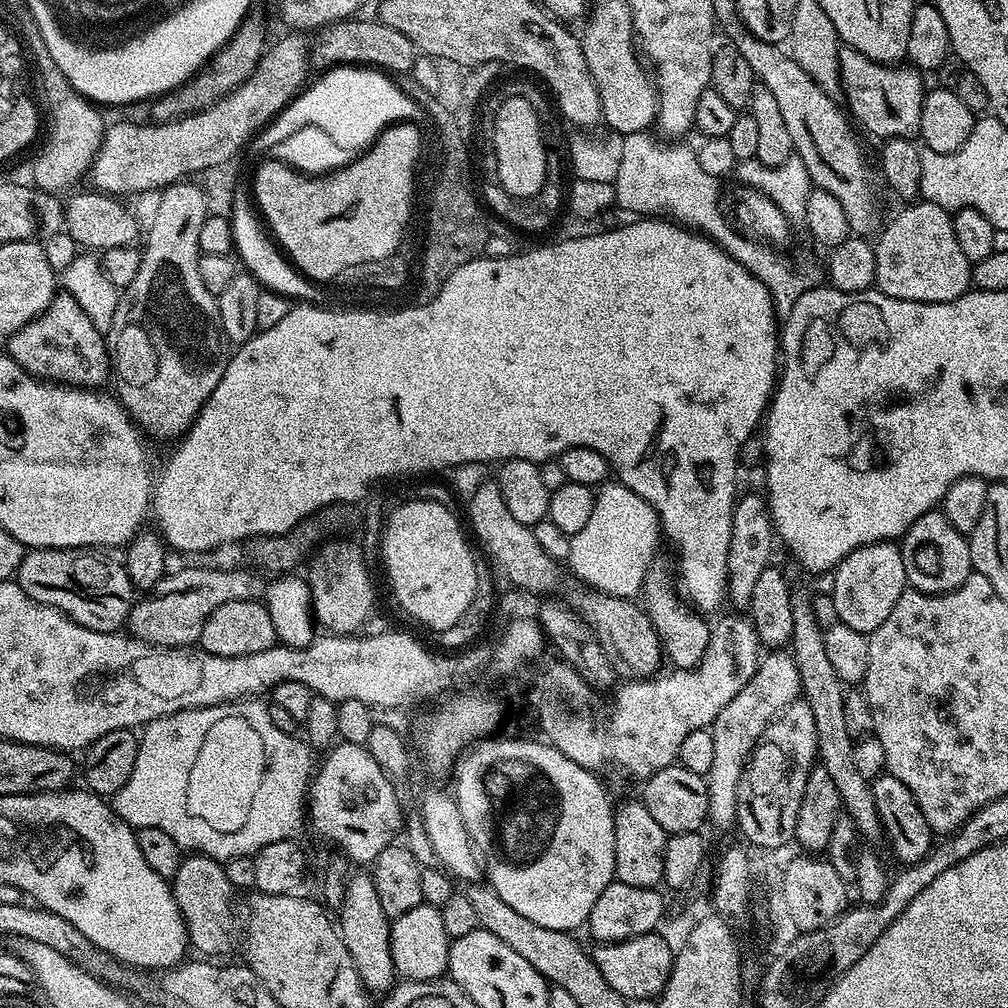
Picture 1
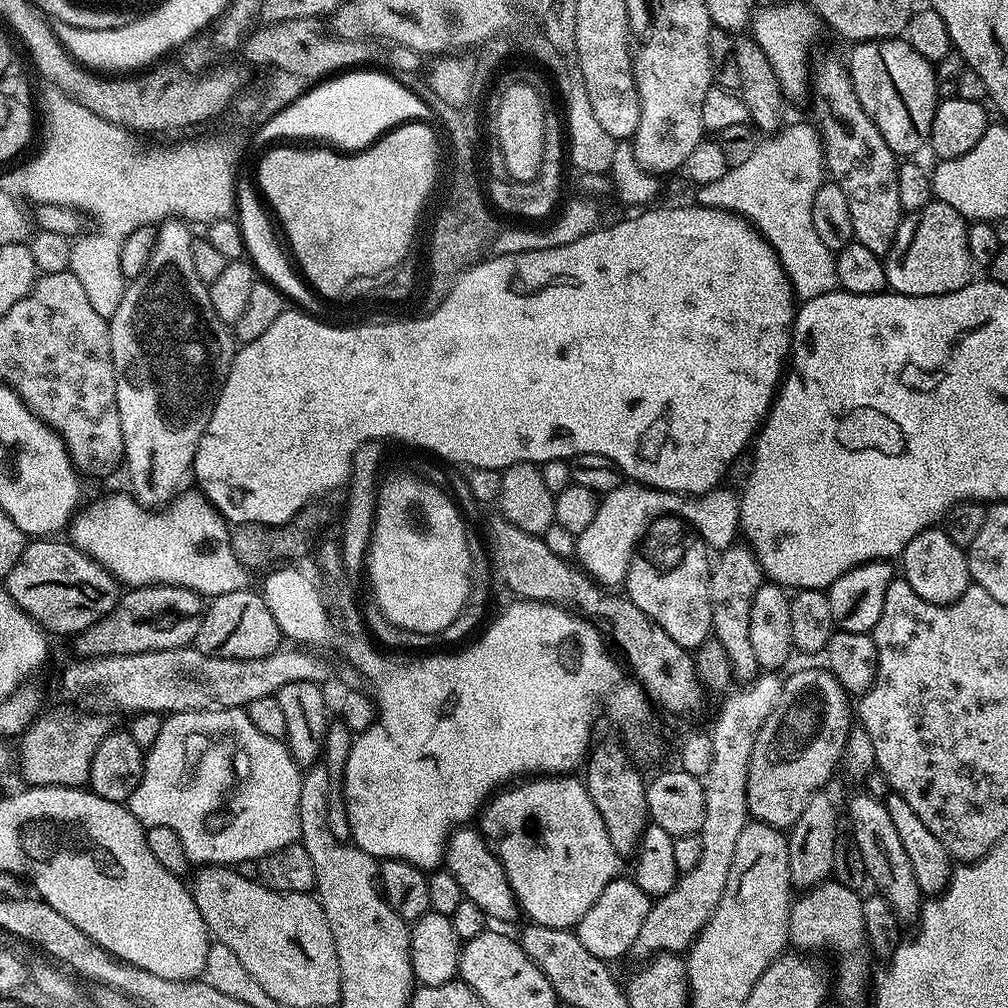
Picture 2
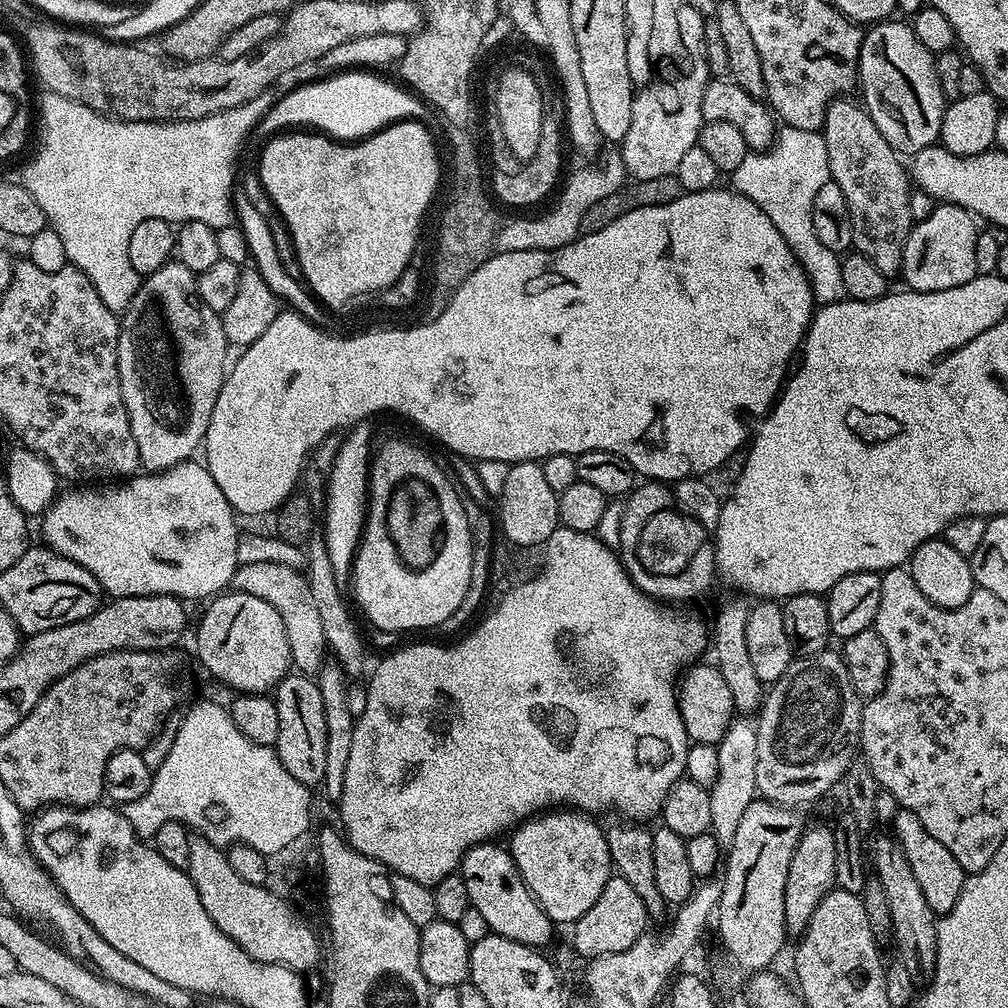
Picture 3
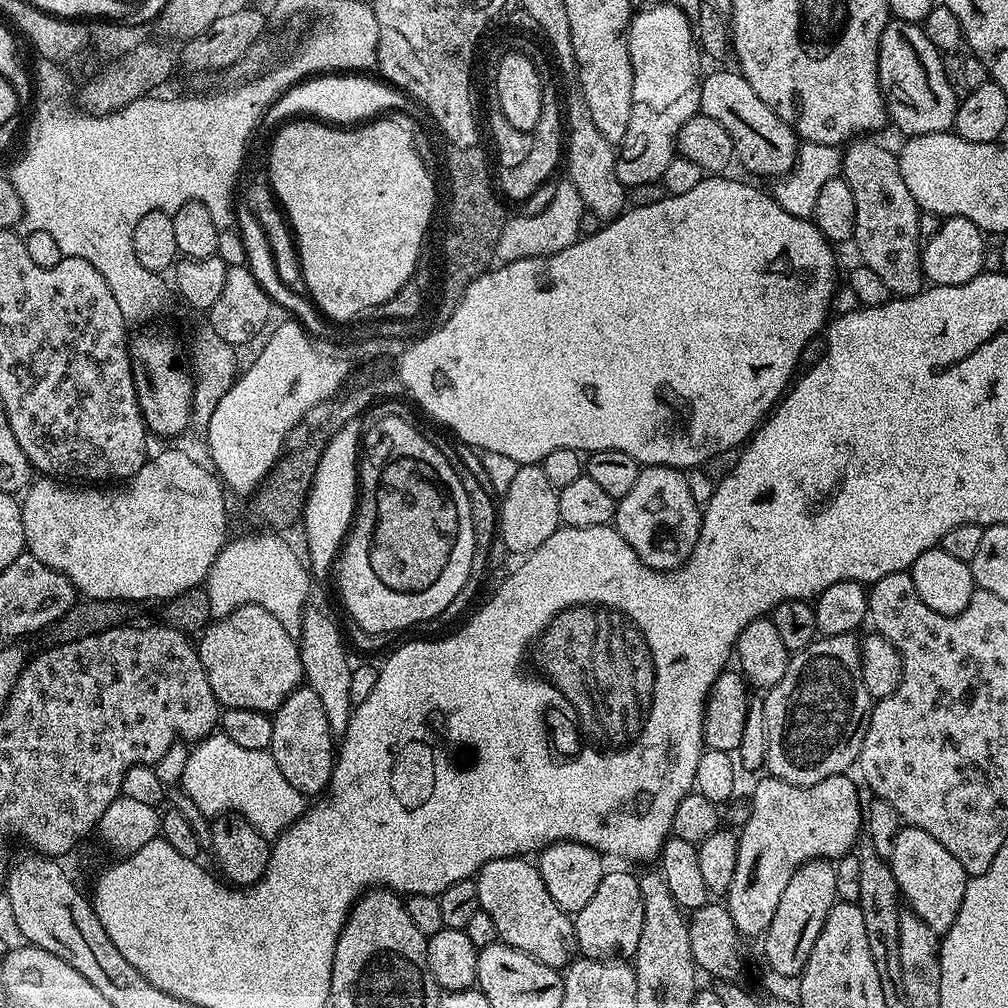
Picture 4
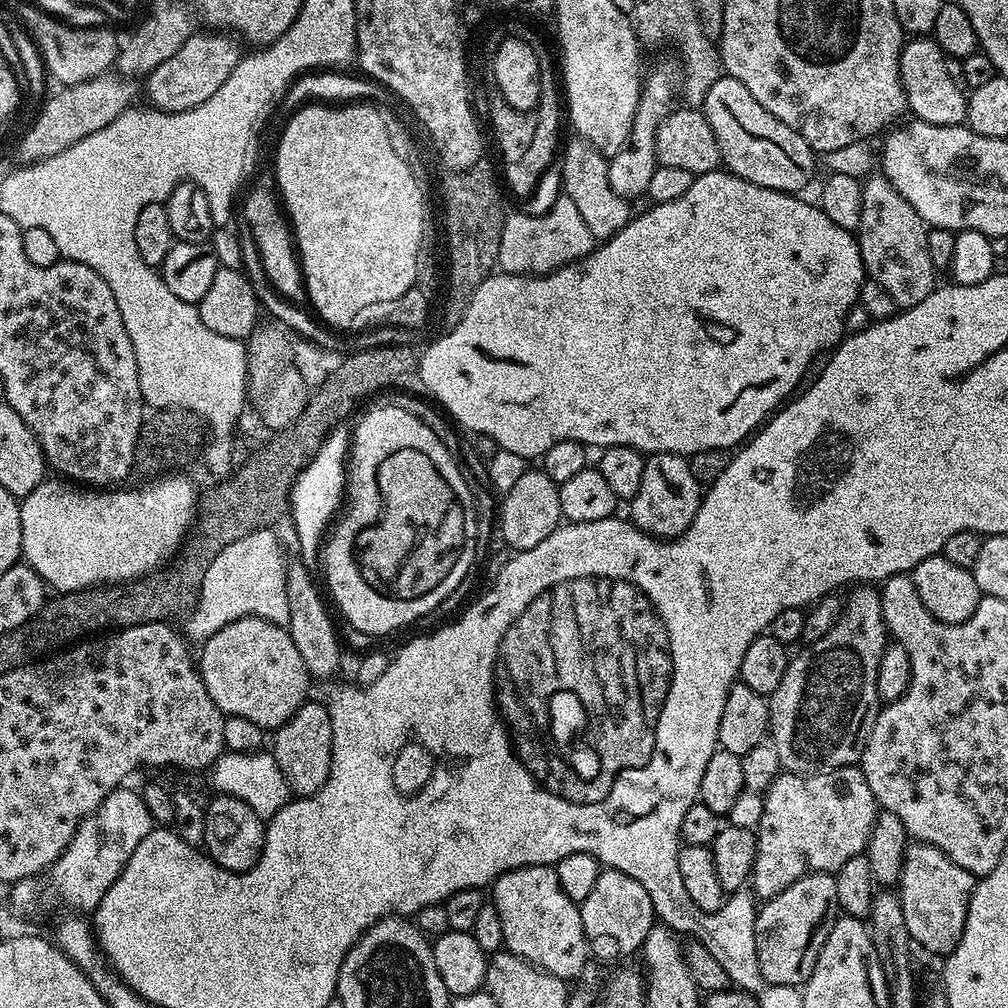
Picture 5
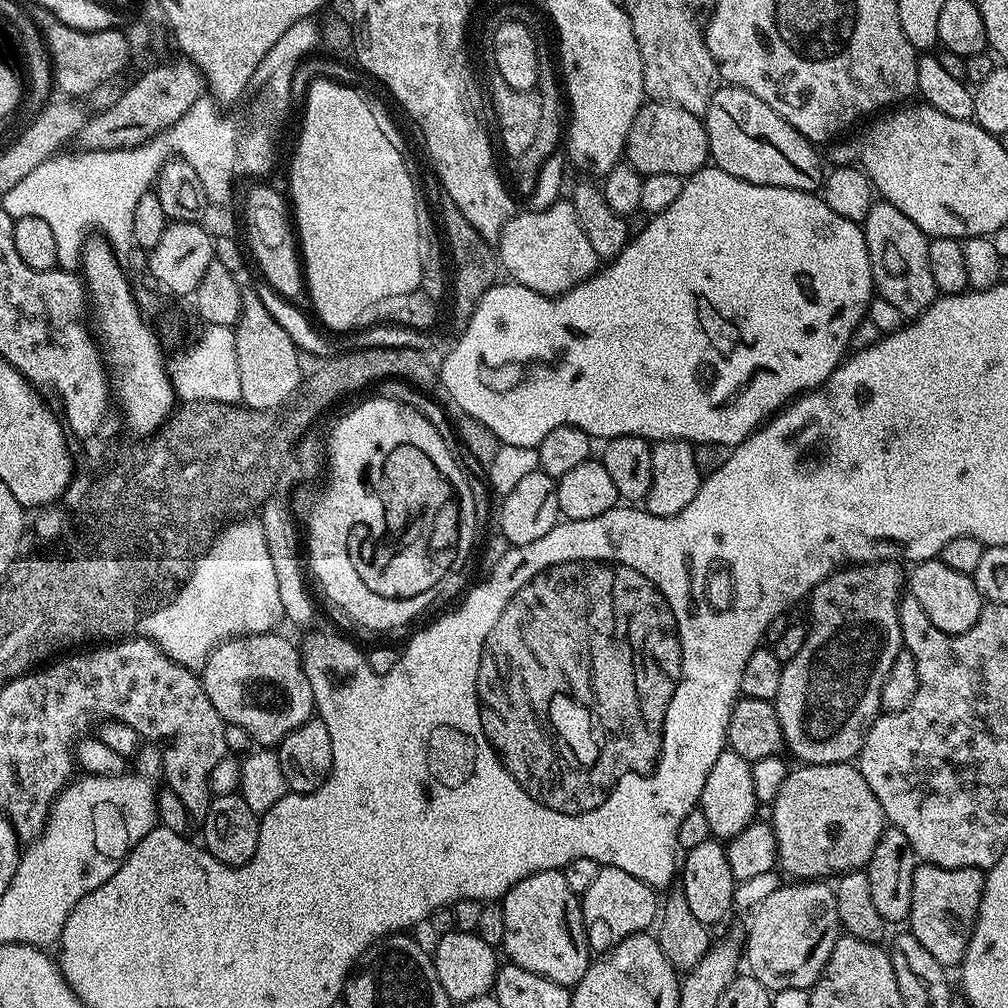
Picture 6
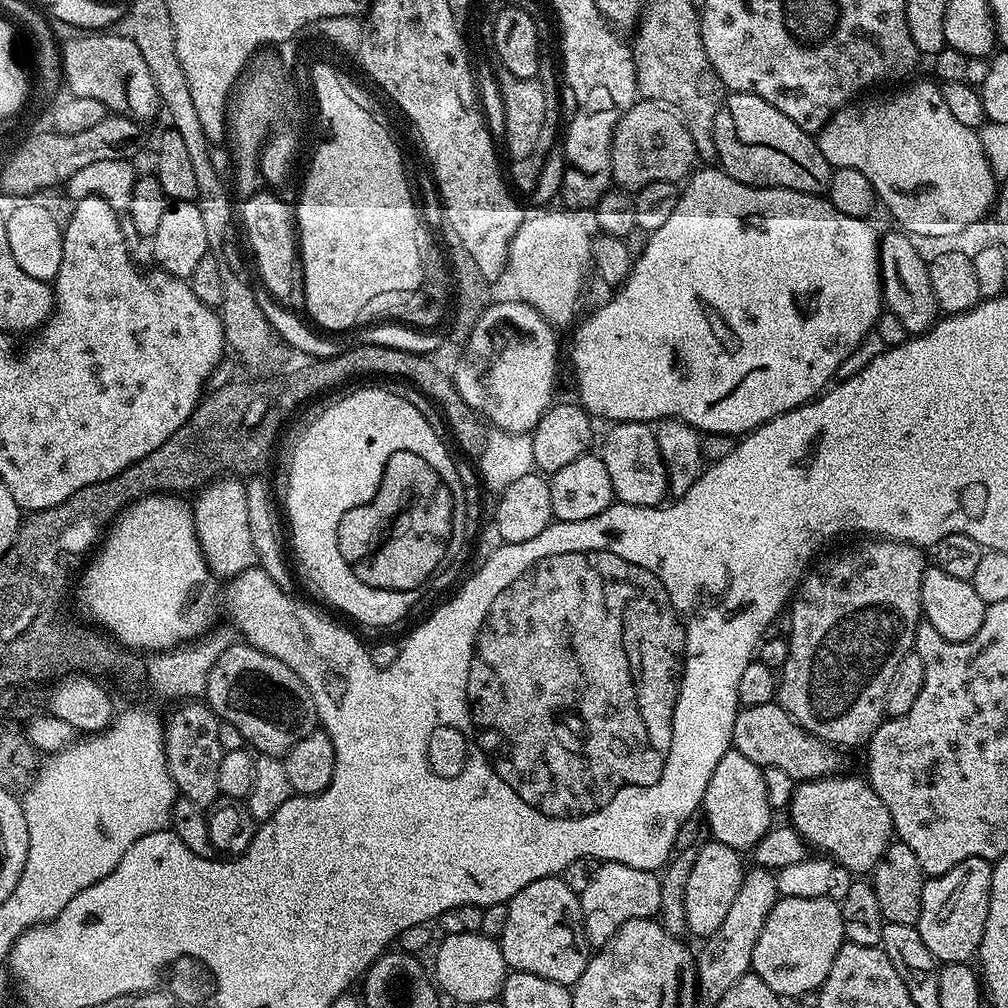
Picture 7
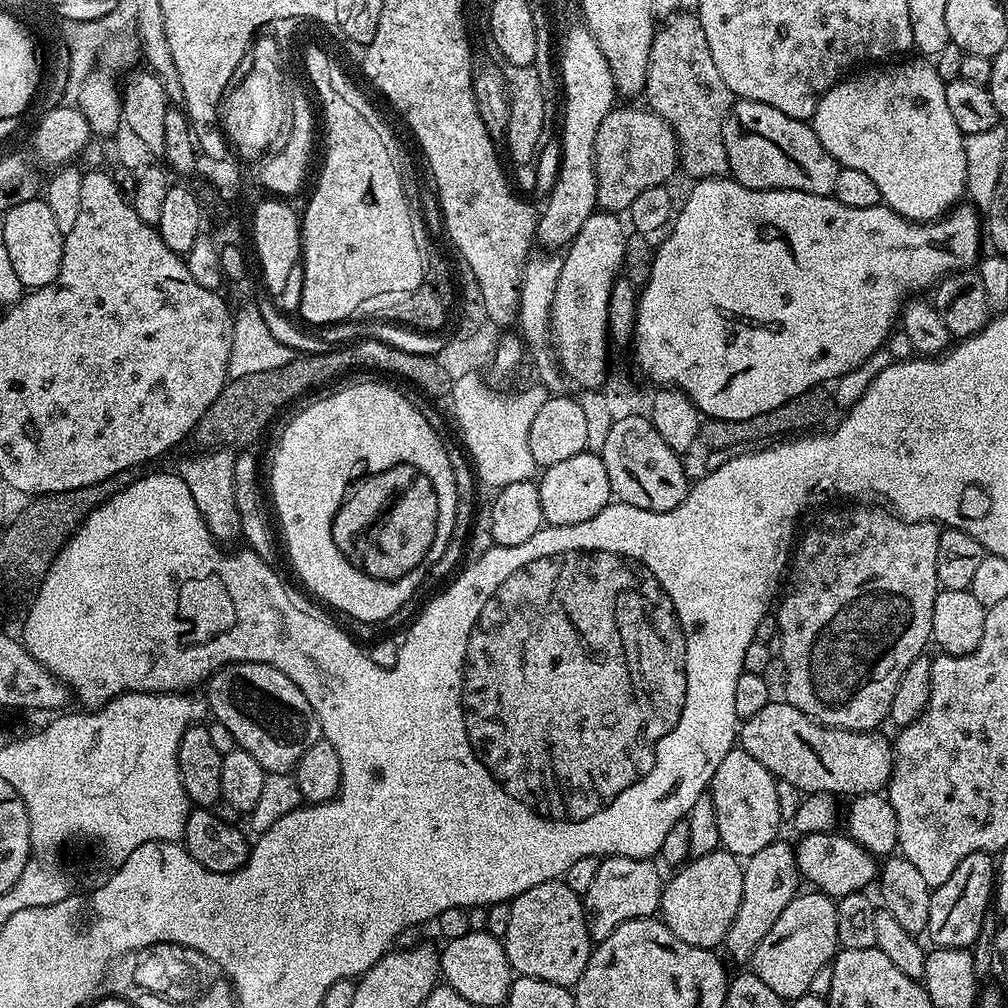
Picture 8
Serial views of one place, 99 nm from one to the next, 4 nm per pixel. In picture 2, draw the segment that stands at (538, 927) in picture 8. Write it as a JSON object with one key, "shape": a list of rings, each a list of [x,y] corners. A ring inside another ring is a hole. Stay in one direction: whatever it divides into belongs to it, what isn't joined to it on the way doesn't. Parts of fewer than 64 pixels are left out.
{"shape":[[[460,826],[449,835],[446,849],[446,870],[458,878],[458,886],[462,886],[464,898],[475,902],[489,921],[512,920],[518,916],[516,895],[512,893],[510,882],[500,865],[500,859],[492,853],[487,840],[472,826]]]}

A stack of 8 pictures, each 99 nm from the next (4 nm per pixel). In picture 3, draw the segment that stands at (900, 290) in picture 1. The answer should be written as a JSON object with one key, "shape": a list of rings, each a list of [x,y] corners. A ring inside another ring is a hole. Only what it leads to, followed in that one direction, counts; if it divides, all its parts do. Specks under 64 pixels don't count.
{"shape":[[[937,203],[928,218],[915,221],[904,243],[902,277],[914,292],[950,290],[977,279],[975,270],[975,240],[978,220],[968,209],[957,204]]]}

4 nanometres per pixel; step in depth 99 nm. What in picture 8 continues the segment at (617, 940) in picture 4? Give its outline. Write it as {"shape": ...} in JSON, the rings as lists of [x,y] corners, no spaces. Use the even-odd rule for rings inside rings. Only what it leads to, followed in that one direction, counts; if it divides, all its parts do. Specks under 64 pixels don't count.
{"shape":[[[625,856],[601,859],[598,874],[590,890],[586,890],[582,897],[593,941],[605,940],[618,926],[622,926],[622,922],[652,918],[659,913],[662,876],[660,880],[660,872],[652,863],[651,859],[639,860]]]}

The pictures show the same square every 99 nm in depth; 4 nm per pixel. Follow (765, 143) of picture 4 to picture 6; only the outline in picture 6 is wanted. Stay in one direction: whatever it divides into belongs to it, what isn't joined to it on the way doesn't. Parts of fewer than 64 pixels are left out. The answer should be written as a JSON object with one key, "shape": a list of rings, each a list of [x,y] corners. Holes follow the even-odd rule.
{"shape":[[[722,86],[710,98],[702,119],[708,135],[708,154],[711,163],[726,174],[758,186],[774,186],[813,194],[821,191],[826,168],[820,165],[820,156],[816,153],[819,152],[817,145],[811,144],[805,136],[798,134],[798,130],[794,130],[794,126],[790,126],[786,118],[770,110],[770,106],[762,102],[762,98],[754,98],[750,90]]]}

